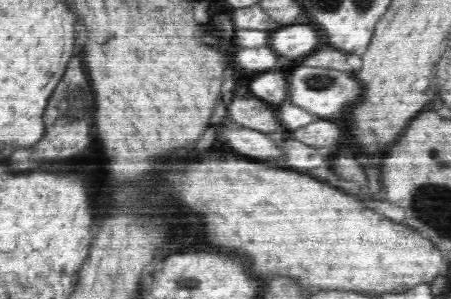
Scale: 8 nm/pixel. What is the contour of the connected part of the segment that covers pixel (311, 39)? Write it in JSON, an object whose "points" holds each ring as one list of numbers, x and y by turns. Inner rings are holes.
{"points":[[291,25,275,31,267,46,280,56,297,59,299,55,313,53,321,45,321,41,324,39,313,25]]}

